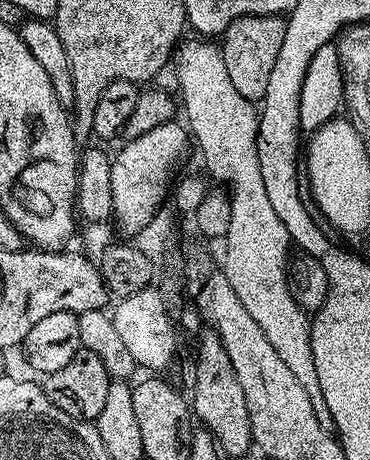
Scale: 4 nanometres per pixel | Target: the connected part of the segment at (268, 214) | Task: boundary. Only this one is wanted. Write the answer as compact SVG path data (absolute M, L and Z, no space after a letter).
M195 39L179 42L174 53L174 66L176 65L176 81L180 84L180 97L182 113L188 116L186 128L194 138L194 145L200 148L208 169L220 181L229 181L230 188L230 231L224 245L224 265L222 272L226 275L226 283L234 287L242 307L262 327L262 335L266 335L268 342L274 346L274 352L282 358L282 363L294 376L306 395L310 395L310 403L314 407L314 415L318 415L318 423L334 430L334 419L330 415L330 406L322 395L322 386L318 383L318 367L314 367L314 351L312 350L312 317L309 310L303 309L294 299L292 288L288 286L288 267L290 264L290 238L286 231L286 223L278 219L270 198L266 196L266 183L262 179L262 167L258 163L258 131L260 130L260 114L257 106L238 95L230 74L226 72L226 59L223 48L212 39Z

